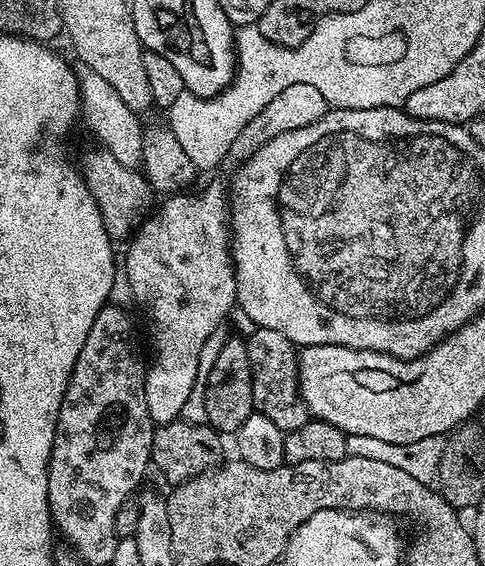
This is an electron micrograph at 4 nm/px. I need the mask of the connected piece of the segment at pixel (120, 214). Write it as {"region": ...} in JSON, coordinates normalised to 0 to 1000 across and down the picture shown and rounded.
{"region":[[[212,265],[190,269],[175,279],[169,309],[194,357],[202,357],[202,371],[210,378],[210,392],[223,415],[239,428],[256,422],[262,426],[318,367],[318,341],[305,313],[280,297],[252,293],[252,286],[235,279],[235,272]]]}

